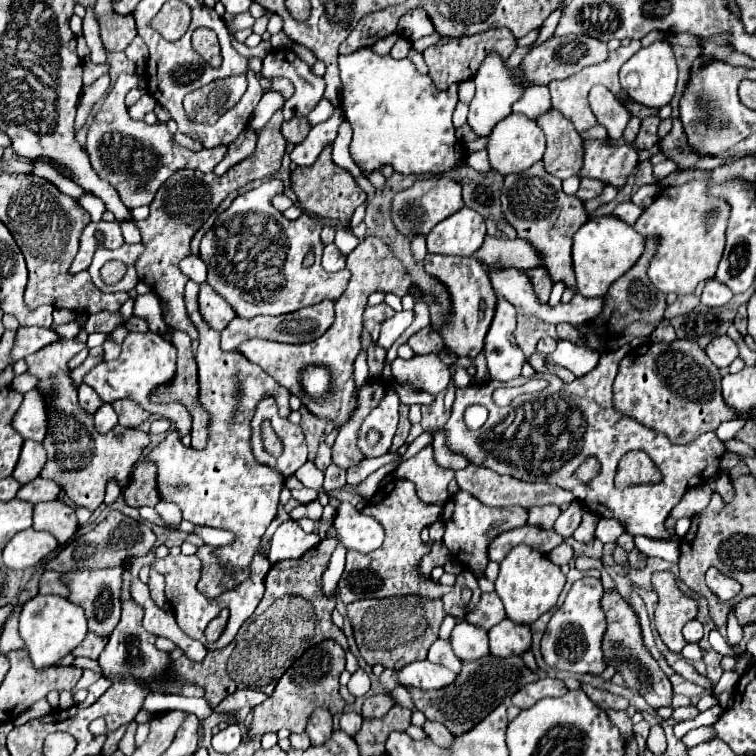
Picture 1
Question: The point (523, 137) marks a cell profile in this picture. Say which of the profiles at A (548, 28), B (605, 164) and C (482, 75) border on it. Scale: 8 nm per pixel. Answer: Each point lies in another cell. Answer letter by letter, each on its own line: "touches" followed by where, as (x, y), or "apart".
A: apart
B: apart
C: touches (499, 121)

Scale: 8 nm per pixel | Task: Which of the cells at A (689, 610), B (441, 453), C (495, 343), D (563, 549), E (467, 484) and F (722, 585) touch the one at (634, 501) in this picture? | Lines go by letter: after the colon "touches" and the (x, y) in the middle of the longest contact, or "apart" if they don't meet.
A: apart
B: touches (452, 449)
C: touches (504, 380)
D: apart
E: touches (524, 479)
F: apart

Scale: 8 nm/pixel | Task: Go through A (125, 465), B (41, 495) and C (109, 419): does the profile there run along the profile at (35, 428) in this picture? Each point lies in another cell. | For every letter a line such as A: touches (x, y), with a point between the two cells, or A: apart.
A: touches (45, 412)
B: apart
C: apart

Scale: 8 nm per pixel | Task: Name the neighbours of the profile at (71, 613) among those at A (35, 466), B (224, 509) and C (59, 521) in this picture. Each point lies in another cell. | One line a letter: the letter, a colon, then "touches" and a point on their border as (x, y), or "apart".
A: apart
B: apart
C: apart

